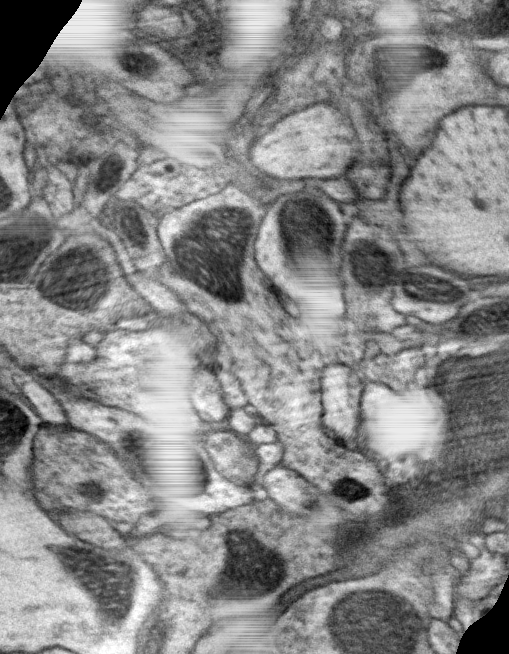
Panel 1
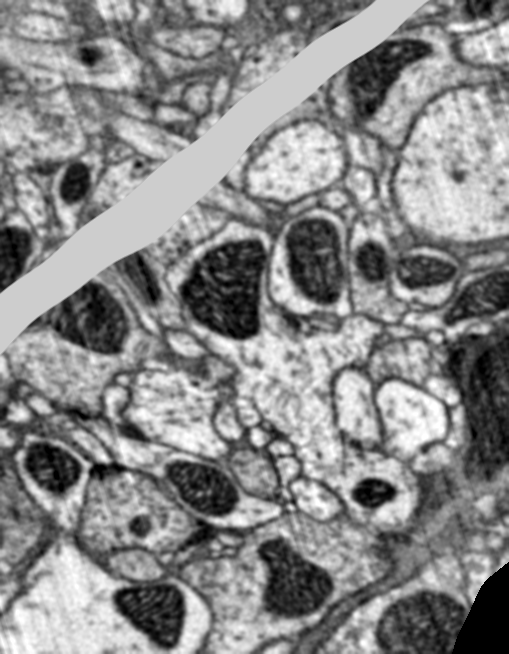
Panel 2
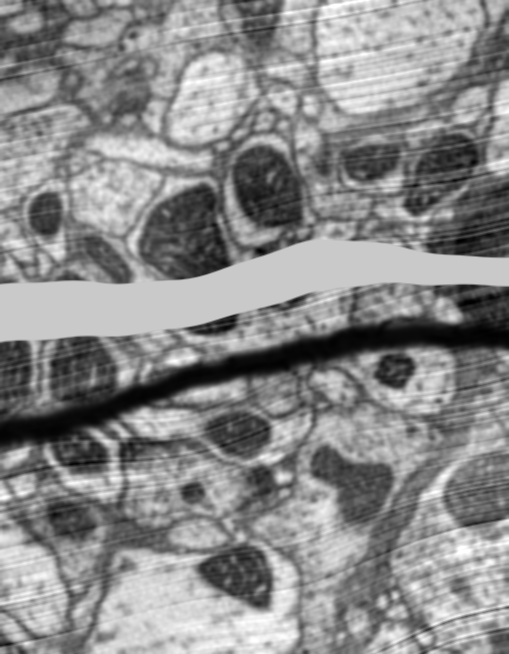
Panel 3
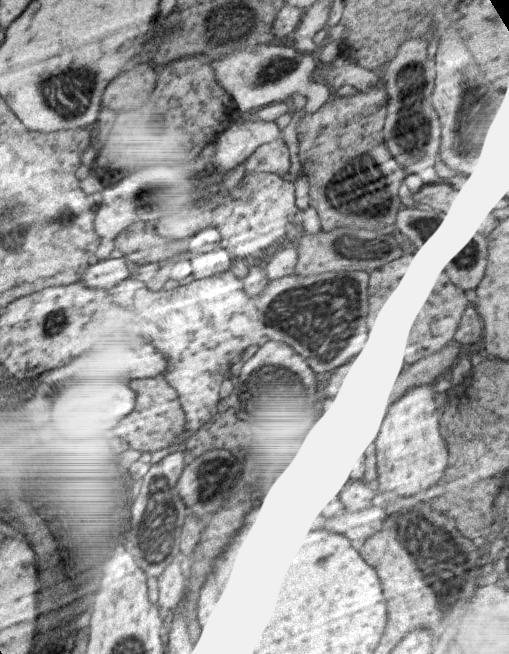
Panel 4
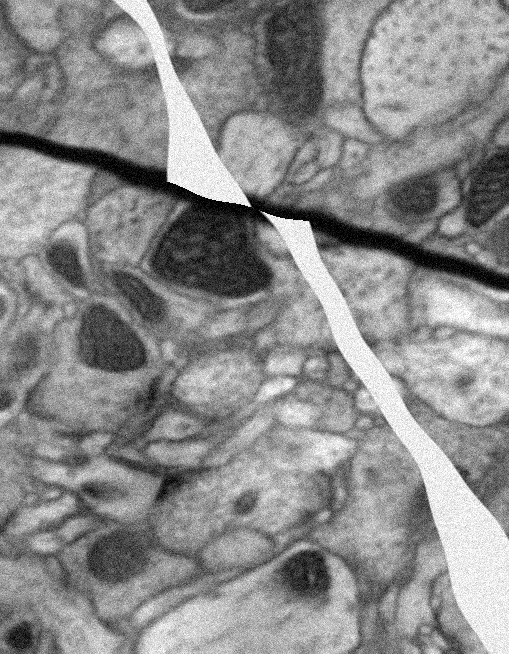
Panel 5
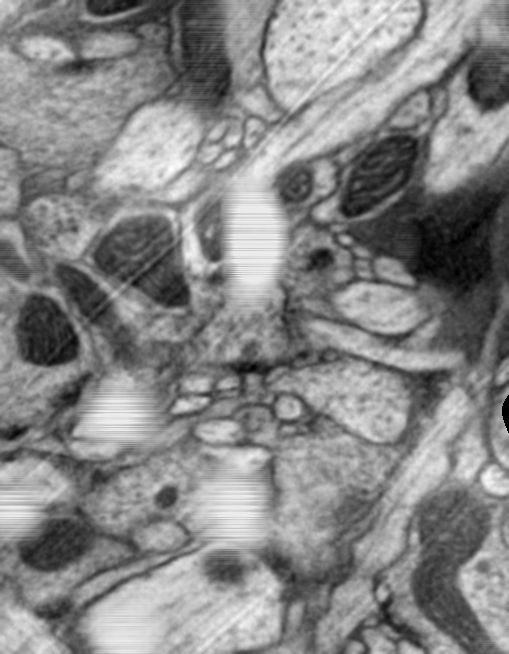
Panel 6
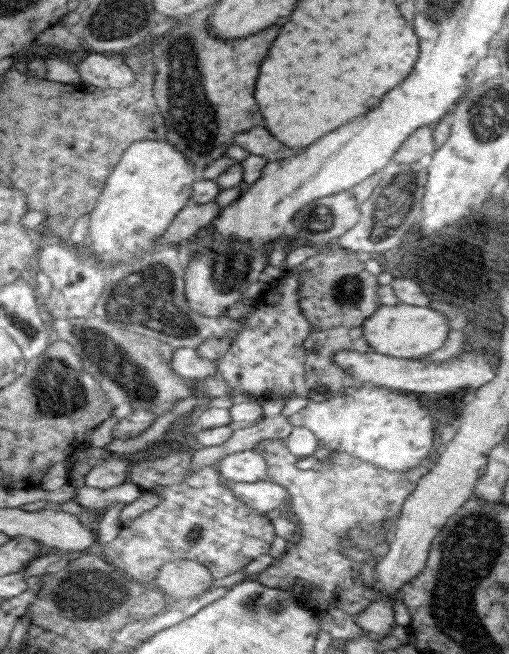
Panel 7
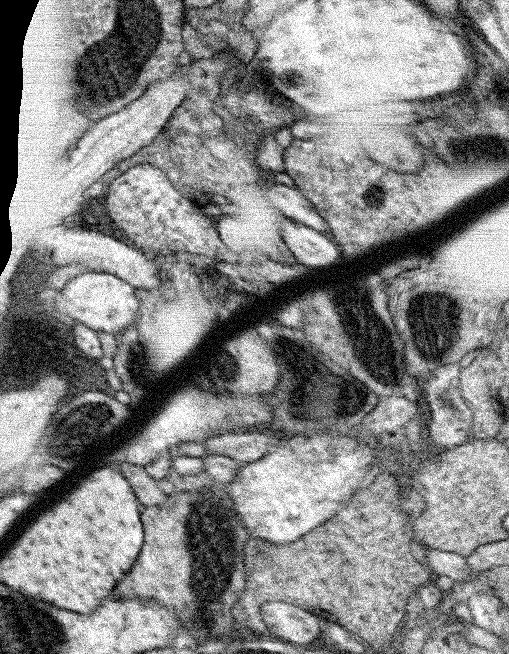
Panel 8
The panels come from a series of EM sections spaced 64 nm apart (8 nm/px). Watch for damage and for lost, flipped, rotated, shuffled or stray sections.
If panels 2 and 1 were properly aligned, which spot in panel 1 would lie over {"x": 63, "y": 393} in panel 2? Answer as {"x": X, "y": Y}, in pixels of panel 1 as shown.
{"x": 25, "y": 349}

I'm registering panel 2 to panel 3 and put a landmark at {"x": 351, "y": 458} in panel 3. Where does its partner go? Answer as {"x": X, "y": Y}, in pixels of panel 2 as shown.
{"x": 302, "y": 555}

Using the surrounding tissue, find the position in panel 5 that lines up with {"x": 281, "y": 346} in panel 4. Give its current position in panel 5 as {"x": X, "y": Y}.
{"x": 266, "y": 237}

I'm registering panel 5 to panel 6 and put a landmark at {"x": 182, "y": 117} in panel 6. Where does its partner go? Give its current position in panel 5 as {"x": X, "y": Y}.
{"x": 269, "y": 135}

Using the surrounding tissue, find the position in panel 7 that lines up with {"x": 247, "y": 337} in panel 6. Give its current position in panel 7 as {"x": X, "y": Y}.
{"x": 266, "y": 367}

